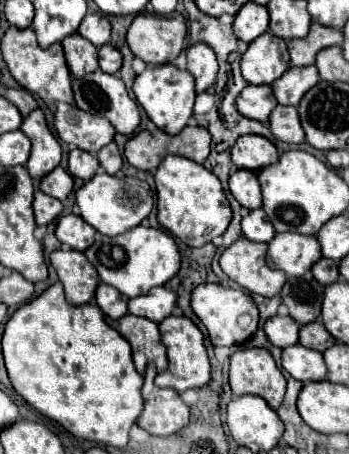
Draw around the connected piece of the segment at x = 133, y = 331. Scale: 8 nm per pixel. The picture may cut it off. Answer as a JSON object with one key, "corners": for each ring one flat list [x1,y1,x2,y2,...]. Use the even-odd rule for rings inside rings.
{"corners":[[127,313,125,317,113,321,107,319,107,323,117,329,133,347,133,361,137,371,143,375,145,373,145,365,149,361,153,361,157,365,157,371,163,373,167,369,167,349,161,341,161,333,157,323,145,319,145,317,137,317]]}

